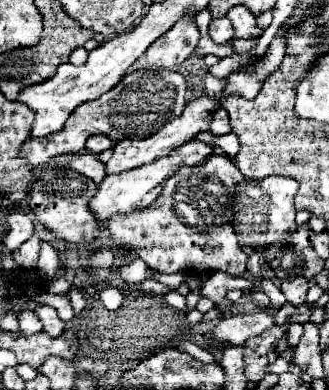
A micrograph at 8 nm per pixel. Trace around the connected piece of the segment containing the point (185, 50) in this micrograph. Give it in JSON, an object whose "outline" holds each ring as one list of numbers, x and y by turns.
{"outline":[[184,17,158,41,154,41,154,45,150,45,150,49,138,61,134,61,130,73,138,69,170,69,174,65,180,65,194,53,198,39,200,33,196,27,196,19]]}

